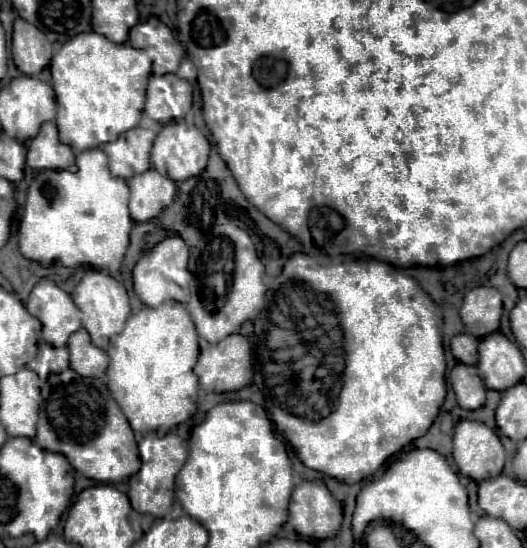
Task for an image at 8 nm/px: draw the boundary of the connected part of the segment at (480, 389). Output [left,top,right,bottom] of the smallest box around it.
[450,364,486,410]

